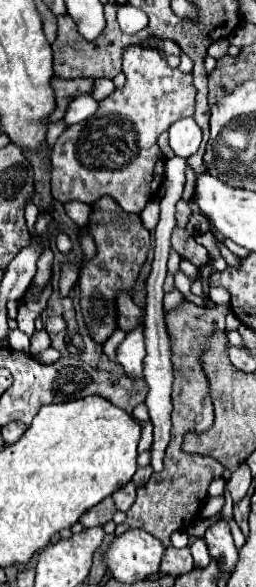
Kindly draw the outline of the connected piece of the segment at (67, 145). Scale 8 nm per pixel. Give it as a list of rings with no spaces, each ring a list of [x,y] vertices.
[[[140,47],[126,49],[122,71],[124,71],[124,75],[126,75],[126,85],[124,85],[122,89],[116,89],[116,91],[114,91],[112,95],[108,95],[104,101],[100,101],[98,111],[96,111],[88,121],[80,121],[80,123],[76,123],[76,125],[70,125],[70,127],[58,137],[56,145],[52,147],[52,195],[54,195],[56,201],[66,203],[66,201],[78,199],[78,201],[84,201],[84,203],[92,205],[92,203],[96,203],[100,197],[108,195],[108,197],[112,197],[126,213],[140,213],[140,211],[144,209],[144,205],[158,193],[158,189],[160,189],[160,185],[162,185],[162,177],[164,177],[164,155],[162,155],[160,147],[156,145],[156,139],[158,139],[158,135],[160,135],[162,131],[166,131],[174,121],[178,121],[178,119],[182,119],[182,117],[190,117],[190,115],[194,113],[196,89],[194,89],[194,85],[192,85],[192,75],[182,73],[180,69],[170,69],[170,65],[166,63],[166,59],[164,59],[158,51],[154,51],[154,49],[140,49]]]

